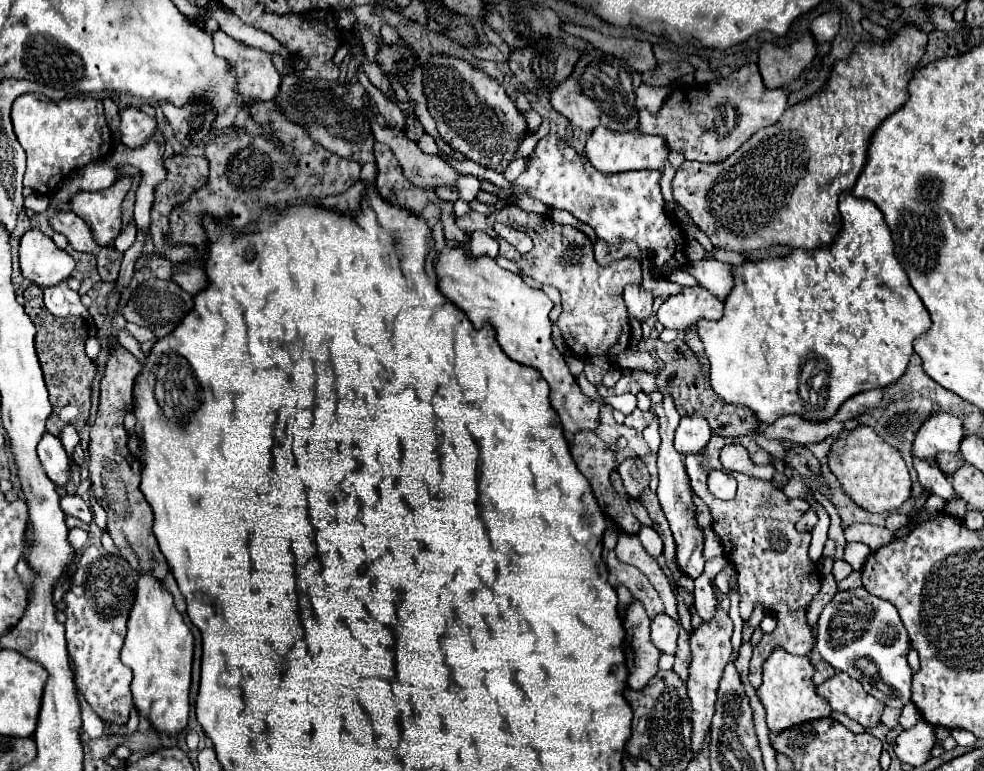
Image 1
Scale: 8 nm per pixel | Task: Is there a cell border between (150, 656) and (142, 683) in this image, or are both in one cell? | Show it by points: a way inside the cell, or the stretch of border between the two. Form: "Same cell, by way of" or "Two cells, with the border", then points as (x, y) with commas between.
Same cell, by way of (142, 659)

